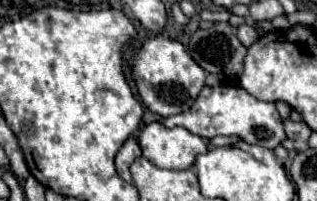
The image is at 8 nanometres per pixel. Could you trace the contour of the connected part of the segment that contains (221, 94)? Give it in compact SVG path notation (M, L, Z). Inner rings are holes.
M237 83L203 87L203 91L199 93L199 97L195 99L195 103L191 105L189 111L163 119L163 125L185 127L187 131L191 131L203 139L213 139L217 135L237 135L247 143L255 143L255 145L261 145L267 149L275 149L285 139L283 121L275 109L275 103L257 101L251 93L247 93Z

